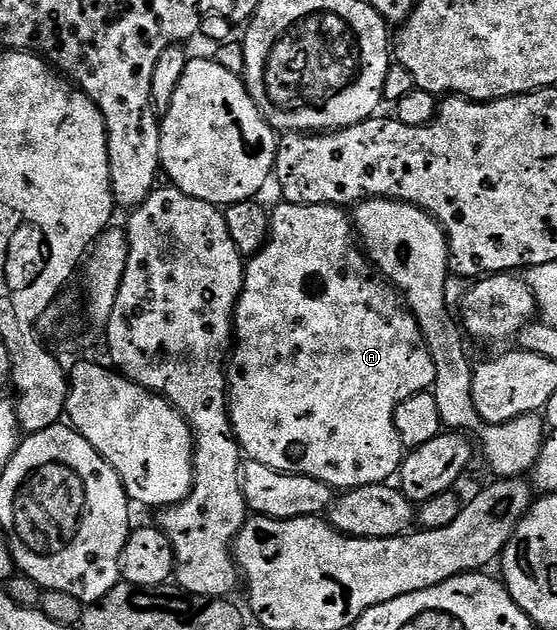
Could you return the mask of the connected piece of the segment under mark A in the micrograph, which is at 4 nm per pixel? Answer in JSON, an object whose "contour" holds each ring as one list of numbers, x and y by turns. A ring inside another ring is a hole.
{"contour":[[281,203,281,206,277,210,272,210,269,219,268,240,266,240,265,246,255,256,248,258,245,267,245,285,241,289,241,294,237,300,235,344,231,350,231,364,228,366,227,376,229,378,229,418,233,421,233,436,236,437,238,445,241,446,244,456,248,460,258,461,267,467,277,469,280,473,298,473,304,477,319,479,323,483,332,485,334,490,337,491,358,489,364,485,379,485,398,476,403,460,403,446,399,439,399,431,395,431,395,411,397,410,397,404,401,401,411,399,411,395,432,390,433,384,436,383,435,363,433,362,429,346,424,341,424,335,421,333,419,323,407,308,396,286,378,272,376,266,367,256,365,249,359,244,359,237,355,232,354,222,351,220,350,214,344,208,335,205,290,205,288,203]]}

